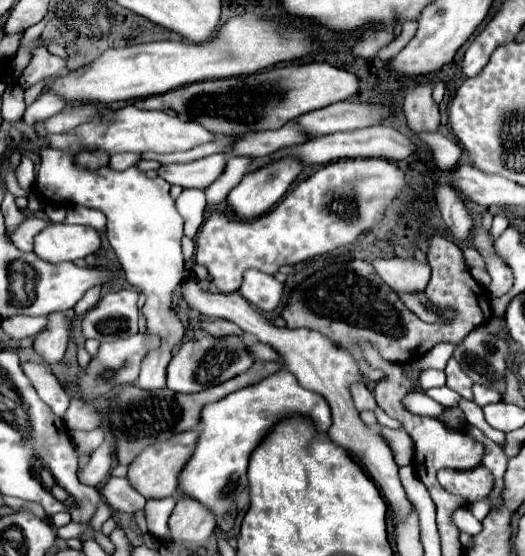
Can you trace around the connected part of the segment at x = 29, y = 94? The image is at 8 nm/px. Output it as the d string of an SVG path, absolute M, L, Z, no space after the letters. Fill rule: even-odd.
M45 79L35 83L35 85L31 85L31 87L27 87L27 91L25 91L25 103L31 105L43 91L45 91Z

